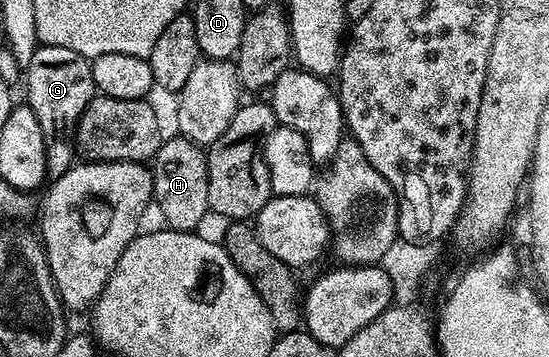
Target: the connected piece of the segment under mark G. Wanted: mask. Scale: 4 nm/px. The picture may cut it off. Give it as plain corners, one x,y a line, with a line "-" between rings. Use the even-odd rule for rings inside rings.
39,45
35,49
30,63
24,67
24,74
26,73
26,95
30,98
27,99
28,105
36,113
36,121
40,121
40,129
44,133
46,173
51,180
60,178
76,162
76,132
78,130
78,122
84,113
84,109
96,94
90,64
91,60
85,59
80,53
72,53
72,49

